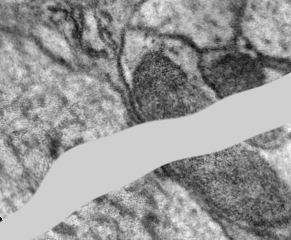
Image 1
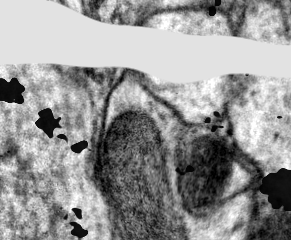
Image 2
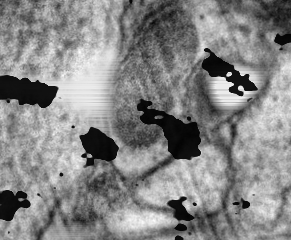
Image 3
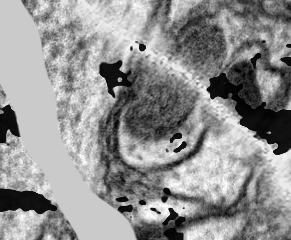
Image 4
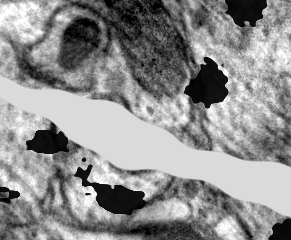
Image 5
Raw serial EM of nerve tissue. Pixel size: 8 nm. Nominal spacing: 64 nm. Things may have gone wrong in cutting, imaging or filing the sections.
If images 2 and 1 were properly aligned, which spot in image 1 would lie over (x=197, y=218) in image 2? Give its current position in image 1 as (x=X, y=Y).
(x=272, y=149)

